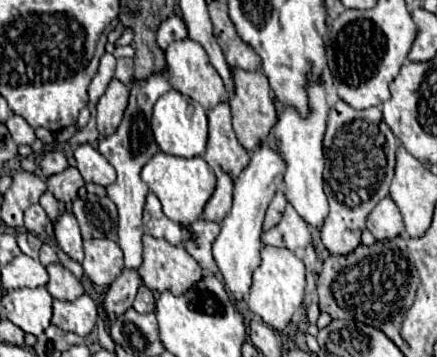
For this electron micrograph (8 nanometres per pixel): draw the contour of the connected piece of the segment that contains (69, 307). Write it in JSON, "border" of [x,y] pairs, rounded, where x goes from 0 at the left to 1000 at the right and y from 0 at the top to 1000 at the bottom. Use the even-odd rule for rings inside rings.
{"border":[[[199,824],[181,829],[172,846],[121,840],[117,902],[149,930],[199,941],[222,908],[222,857]]]}

